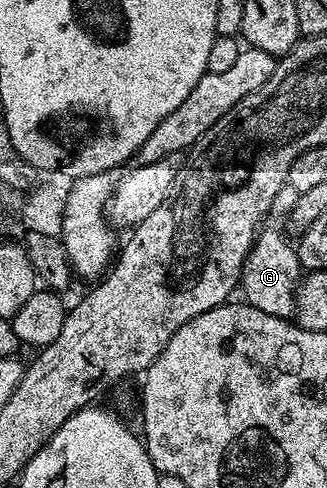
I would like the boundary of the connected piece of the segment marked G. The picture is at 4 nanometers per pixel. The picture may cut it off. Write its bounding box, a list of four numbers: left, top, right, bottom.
[240,231,304,320]

